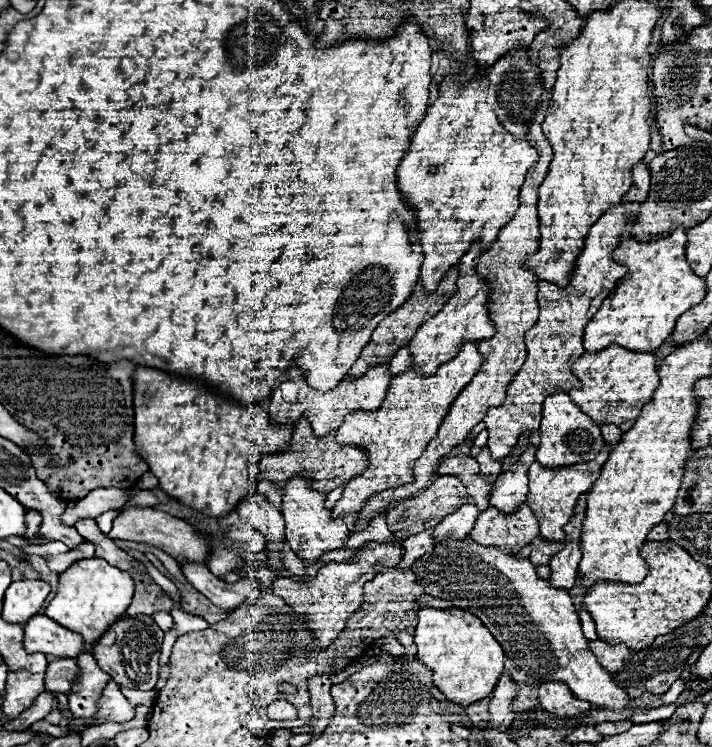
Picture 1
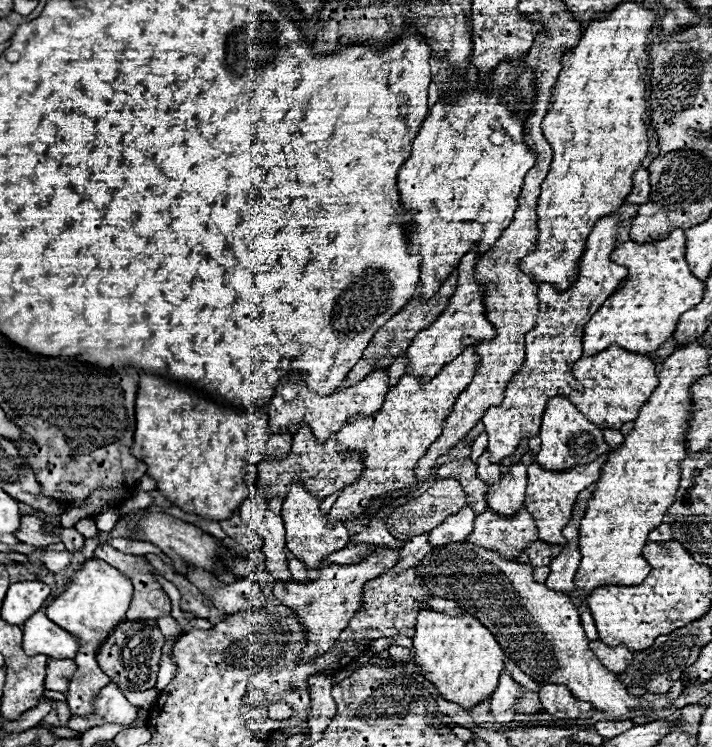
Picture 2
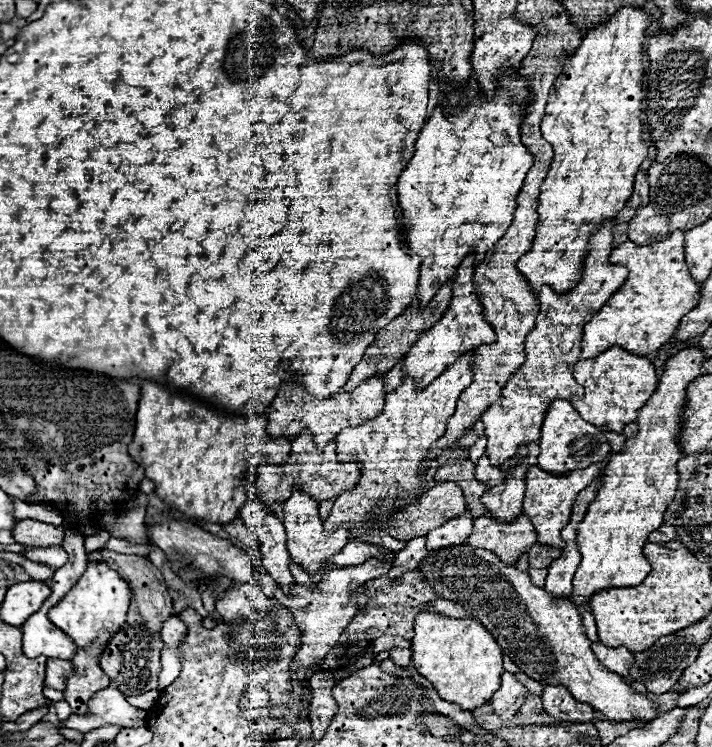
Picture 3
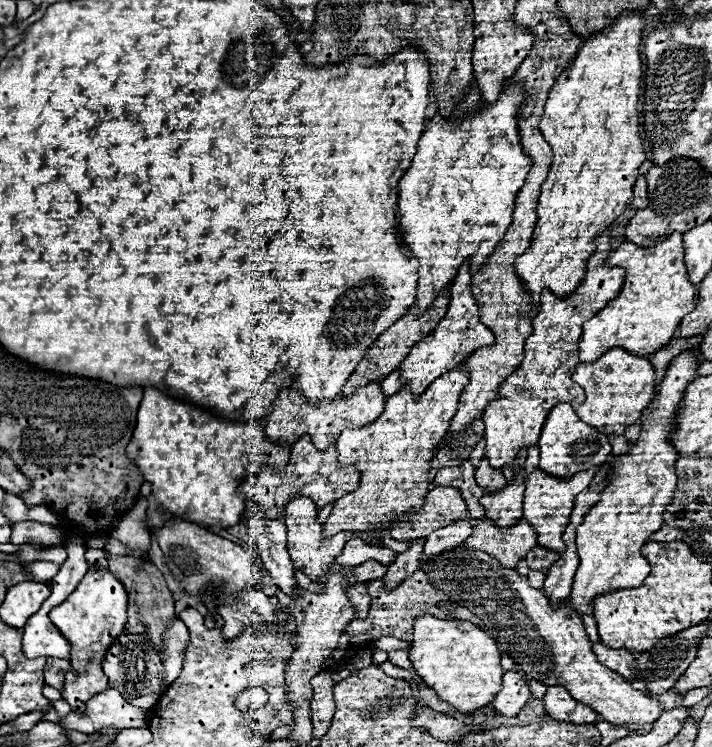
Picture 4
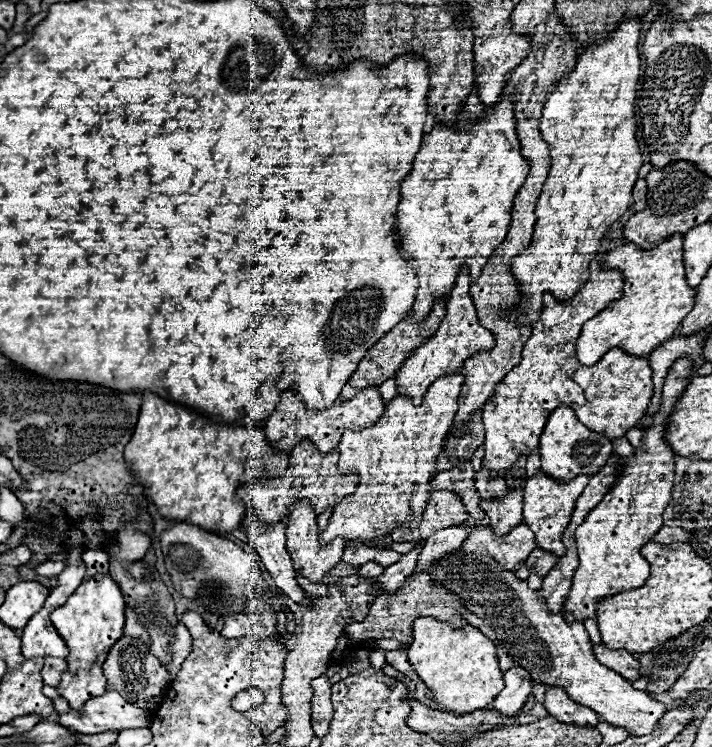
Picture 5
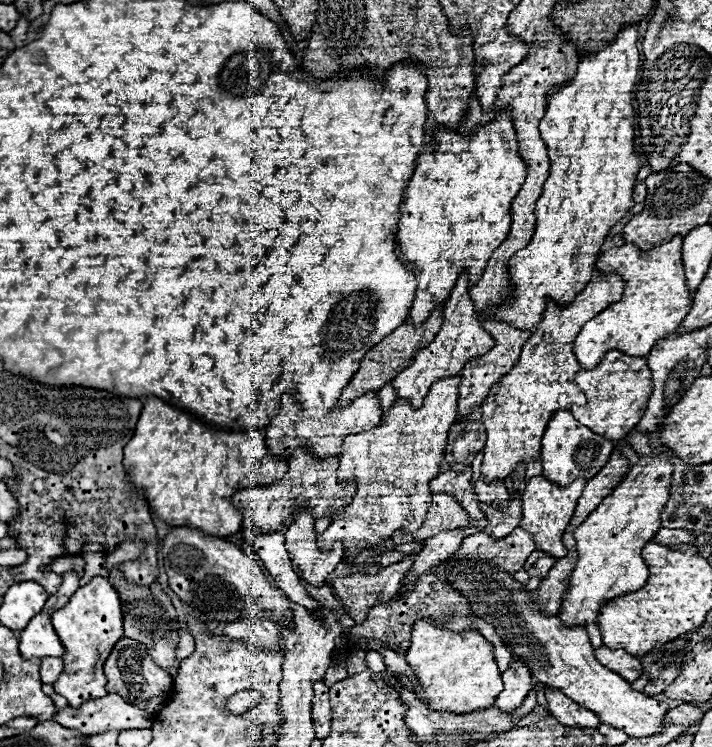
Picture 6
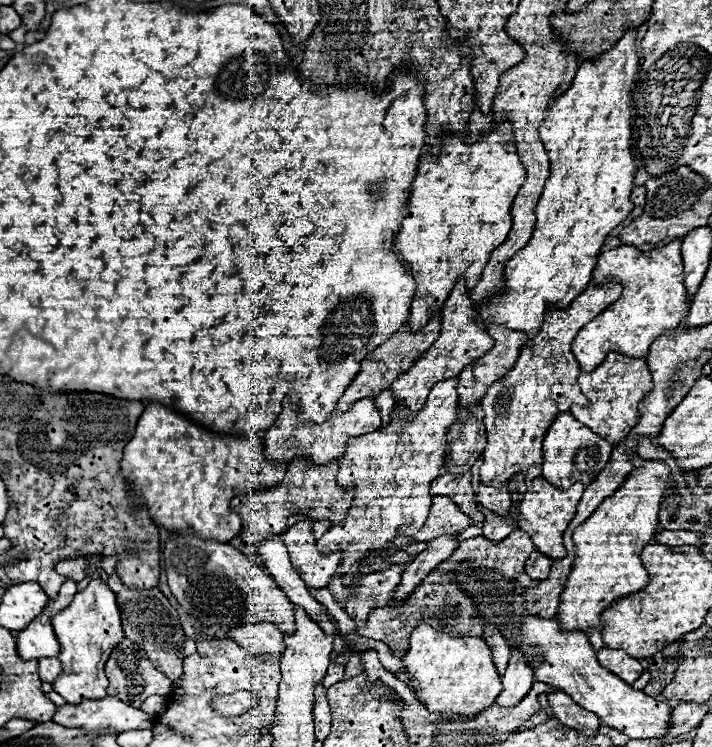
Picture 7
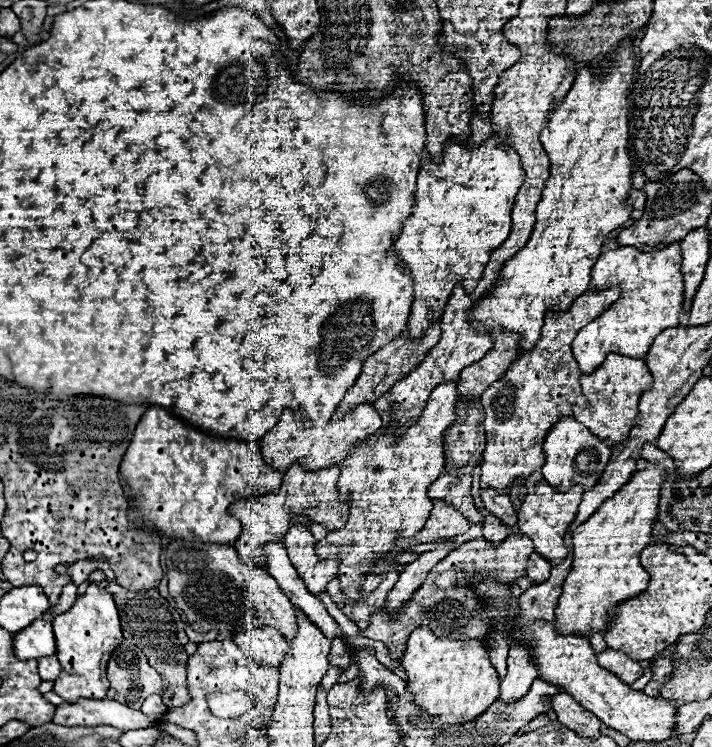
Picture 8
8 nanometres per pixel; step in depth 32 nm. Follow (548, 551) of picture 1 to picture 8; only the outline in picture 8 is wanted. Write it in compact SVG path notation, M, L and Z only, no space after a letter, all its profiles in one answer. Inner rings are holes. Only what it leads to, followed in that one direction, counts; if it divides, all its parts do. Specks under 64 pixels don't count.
M534 552L534 554L530 554L526 576L532 580L532 584L542 584L544 580L548 580L550 568L552 568L552 564L546 558L542 558L540 554Z

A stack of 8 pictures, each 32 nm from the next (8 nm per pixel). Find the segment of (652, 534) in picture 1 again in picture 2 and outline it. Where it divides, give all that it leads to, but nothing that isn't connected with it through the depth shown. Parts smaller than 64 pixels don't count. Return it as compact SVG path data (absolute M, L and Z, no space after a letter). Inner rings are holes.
M660 524L648 536L648 542L668 542L668 540L672 540L672 526L670 524Z

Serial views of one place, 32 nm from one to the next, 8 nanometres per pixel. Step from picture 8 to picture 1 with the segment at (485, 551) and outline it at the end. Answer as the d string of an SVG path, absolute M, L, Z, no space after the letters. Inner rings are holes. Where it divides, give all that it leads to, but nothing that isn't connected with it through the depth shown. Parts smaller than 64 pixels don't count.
M522 504L512 514L502 514L496 508L480 512L476 518L470 540L484 546L504 548L504 552L518 552L522 546L530 544L538 536L538 524L532 516L528 504Z

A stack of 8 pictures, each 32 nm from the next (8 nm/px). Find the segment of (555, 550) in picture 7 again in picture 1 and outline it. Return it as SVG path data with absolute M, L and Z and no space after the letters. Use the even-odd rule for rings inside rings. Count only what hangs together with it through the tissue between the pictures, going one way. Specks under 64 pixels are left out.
M610 444L604 446L604 450L590 462L584 462L584 464L572 464L572 466L566 466L566 468L554 468L554 470L548 470L544 466L540 466L538 462L530 464L528 468L528 476L530 476L530 482L528 482L528 496L526 496L526 502L532 510L532 514L536 516L538 520L538 526L540 526L540 536L544 536L544 540L560 540L564 542L566 536L562 532L562 528L570 522L570 518L574 516L574 506L576 506L576 500L582 492L586 492L600 476L600 468L604 466L604 462L608 460L608 454L610 454Z

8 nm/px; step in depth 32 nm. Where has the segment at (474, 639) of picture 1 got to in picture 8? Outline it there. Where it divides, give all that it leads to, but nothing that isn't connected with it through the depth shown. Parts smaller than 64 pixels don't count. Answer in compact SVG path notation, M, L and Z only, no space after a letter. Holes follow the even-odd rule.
M426 626L416 628L408 638L402 668L408 676L408 692L426 716L430 716L424 720L412 720L418 728L438 728L476 720L476 716L480 716L480 712L492 706L500 696L500 678L490 664L486 646L476 640L440 640Z

